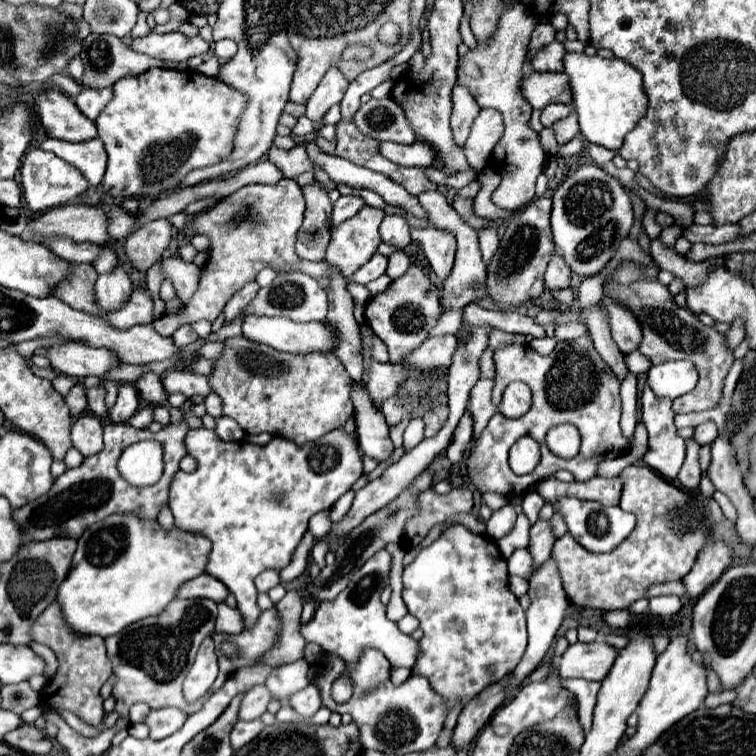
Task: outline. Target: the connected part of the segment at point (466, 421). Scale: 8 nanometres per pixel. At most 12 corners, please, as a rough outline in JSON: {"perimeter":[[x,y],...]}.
{"perimeter":[[465,412],[445,450],[451,464],[461,462],[471,442],[473,420]]}

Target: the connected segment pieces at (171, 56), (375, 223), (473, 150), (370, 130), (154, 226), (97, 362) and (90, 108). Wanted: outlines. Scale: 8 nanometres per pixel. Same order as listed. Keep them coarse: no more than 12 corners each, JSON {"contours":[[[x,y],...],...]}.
{"contours":[[[179,32],[131,40],[137,52],[185,62],[209,52],[209,42]],[[363,206],[331,226],[325,260],[353,276],[383,242],[385,212]],[[481,110],[471,124],[465,156],[475,172],[487,166],[503,136],[499,112]],[[391,98],[361,104],[361,134],[397,144],[415,142],[403,110]],[[147,222],[125,240],[133,268],[147,272],[169,246],[171,224]],[[85,342],[47,348],[55,372],[71,378],[119,368],[114,352]],[[111,88],[81,90],[73,102],[95,120],[111,100]]]}

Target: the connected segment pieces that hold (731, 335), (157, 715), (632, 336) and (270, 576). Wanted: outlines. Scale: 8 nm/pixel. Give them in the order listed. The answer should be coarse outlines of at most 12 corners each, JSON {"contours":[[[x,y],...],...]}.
{"contours":[[[733,324],[725,334],[729,350],[745,338],[743,324]],[[173,706],[151,710],[151,739],[171,736],[187,714]],[[607,302],[611,334],[623,354],[637,350],[641,328],[635,316]],[[277,570],[261,572],[255,578],[259,594],[269,592],[279,584]]]}

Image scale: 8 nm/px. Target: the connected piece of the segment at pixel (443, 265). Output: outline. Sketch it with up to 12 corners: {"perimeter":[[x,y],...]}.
{"perimeter":[[411,228],[433,272],[445,282],[455,260],[455,236]]}

